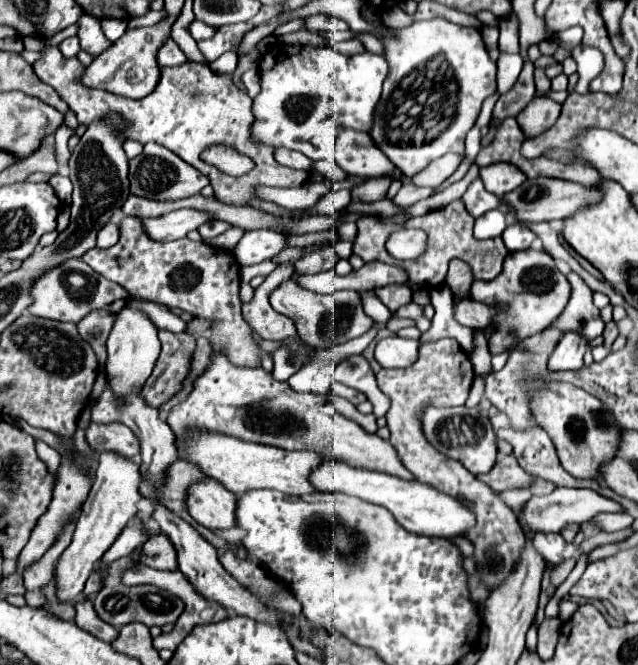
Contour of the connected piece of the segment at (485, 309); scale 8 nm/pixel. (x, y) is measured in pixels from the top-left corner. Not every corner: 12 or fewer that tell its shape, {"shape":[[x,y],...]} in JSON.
{"shape":[[461,300],[453,314],[469,328],[485,328],[493,308]]}

